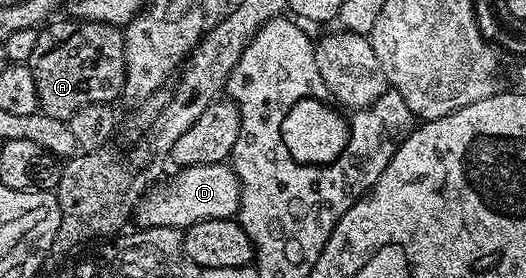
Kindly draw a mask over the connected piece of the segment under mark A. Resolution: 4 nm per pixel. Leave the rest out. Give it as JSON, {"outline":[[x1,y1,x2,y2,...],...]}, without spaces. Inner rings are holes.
{"outline":[[51,21,38,30,36,49,33,50,28,65,32,72,32,80,36,80,41,113,64,122,85,106,113,103,113,98,117,99,122,93,126,65,124,64,124,40,119,27,109,26,103,22,58,21]]}

